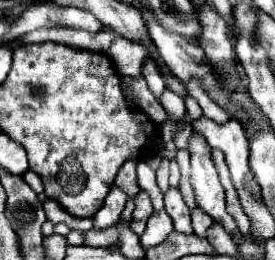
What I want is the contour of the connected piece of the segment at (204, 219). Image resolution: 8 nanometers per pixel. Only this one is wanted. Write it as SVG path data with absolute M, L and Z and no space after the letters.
M195 206L195 208L191 210L191 218L193 218L193 230L195 230L195 234L197 234L197 236L205 236L207 228L213 224L213 218L211 218L209 214L203 214L203 212L199 210L199 206Z

